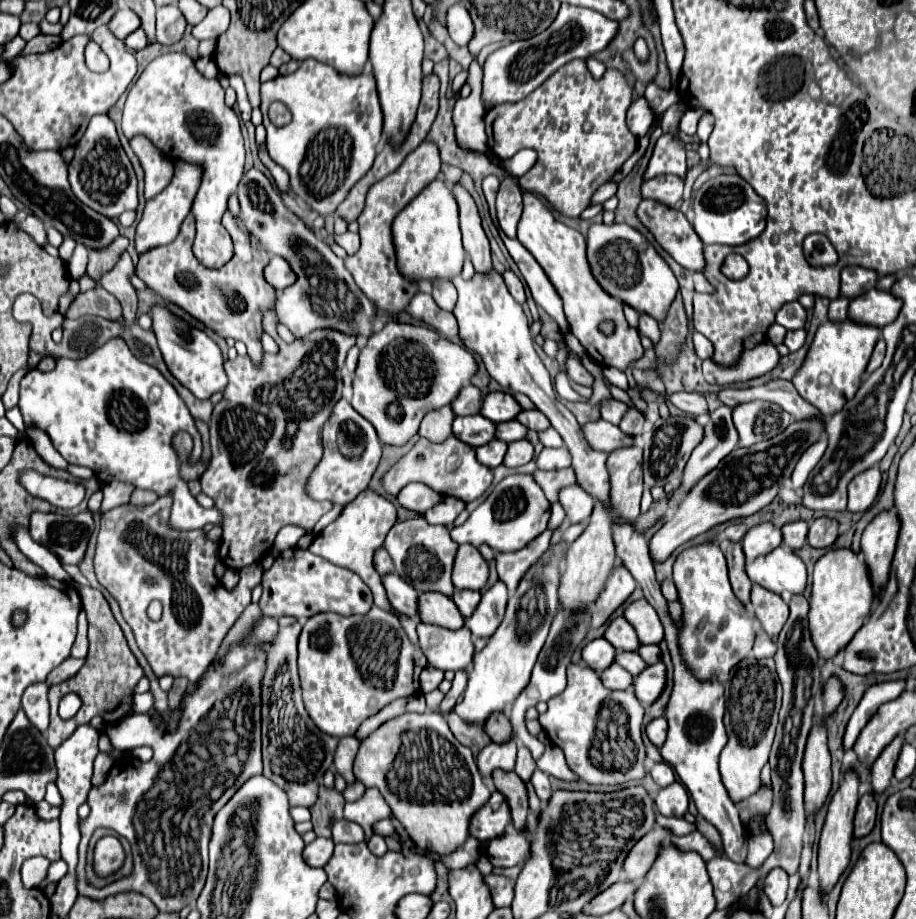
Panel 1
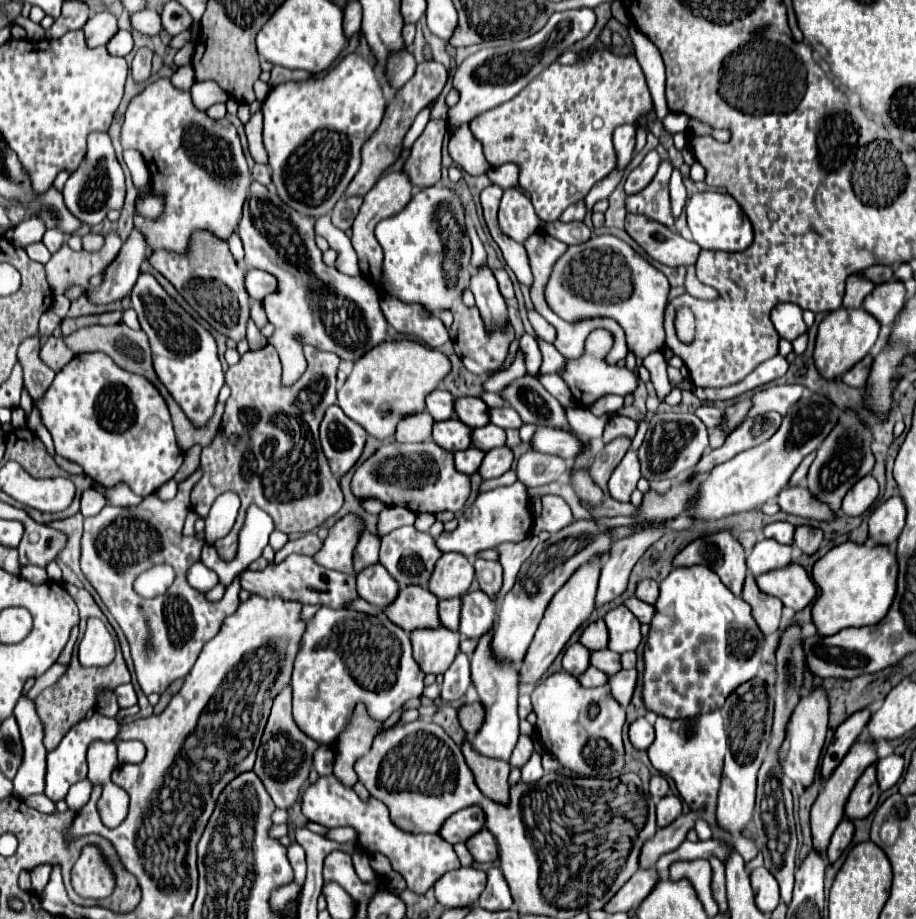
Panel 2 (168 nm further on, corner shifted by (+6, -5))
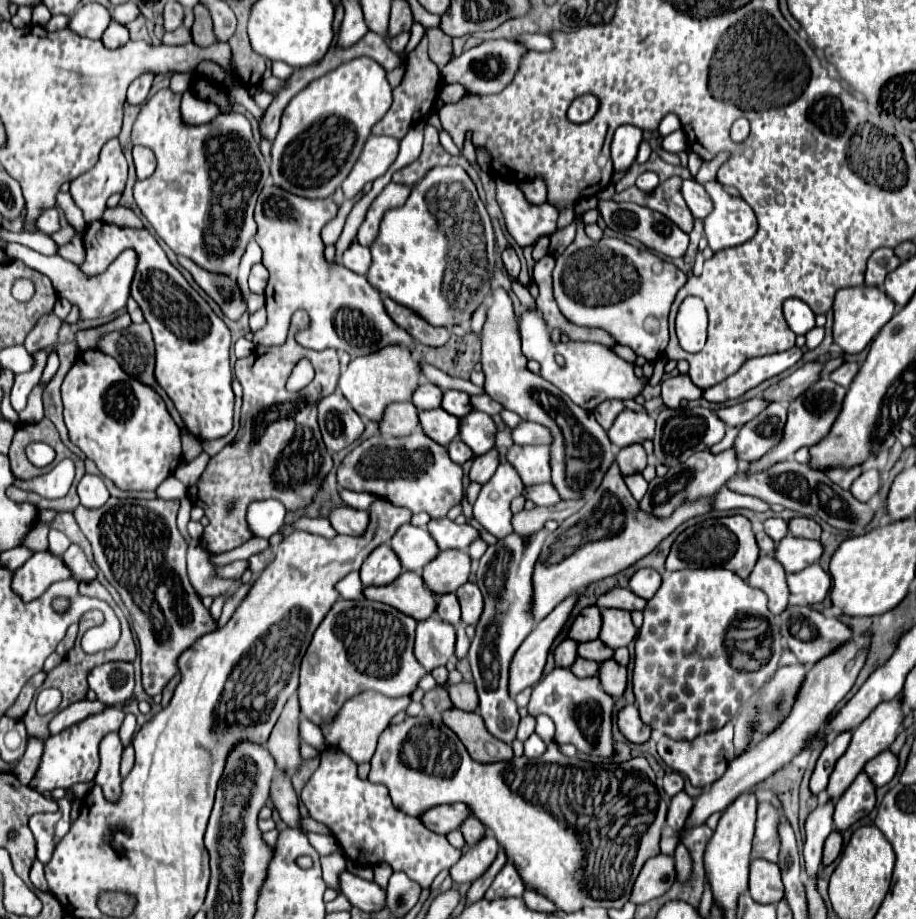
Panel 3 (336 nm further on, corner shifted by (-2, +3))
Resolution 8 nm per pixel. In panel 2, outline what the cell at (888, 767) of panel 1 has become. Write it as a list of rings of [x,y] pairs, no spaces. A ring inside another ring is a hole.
[[[874,766],[866,768],[864,774],[858,778],[856,786],[850,792],[850,798],[846,800],[844,806],[844,818],[854,822],[860,818],[866,818],[878,804],[878,784],[876,784],[876,774],[874,774]]]

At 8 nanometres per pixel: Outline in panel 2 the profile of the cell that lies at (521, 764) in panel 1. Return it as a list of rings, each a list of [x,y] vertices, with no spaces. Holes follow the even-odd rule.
[[[520,734],[518,744],[516,744],[516,748],[514,748],[514,752],[512,752],[512,758],[510,758],[510,766],[518,766],[518,768],[524,766],[526,758],[530,758],[532,752],[534,752],[534,744],[532,744],[530,736]]]

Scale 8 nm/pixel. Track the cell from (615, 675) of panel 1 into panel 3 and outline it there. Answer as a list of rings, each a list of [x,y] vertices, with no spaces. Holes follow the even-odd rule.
[[[578,658],[570,670],[572,670],[578,678],[586,678],[586,676],[594,676],[594,674],[598,674],[598,666],[600,666],[600,664],[594,662],[594,660]]]

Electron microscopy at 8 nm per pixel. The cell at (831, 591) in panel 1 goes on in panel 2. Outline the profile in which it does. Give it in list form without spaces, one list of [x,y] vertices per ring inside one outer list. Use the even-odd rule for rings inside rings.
[[[844,542],[814,564],[812,578],[820,590],[812,604],[814,624],[820,634],[834,634],[848,626],[870,626],[886,616],[896,594],[898,560],[890,546]]]

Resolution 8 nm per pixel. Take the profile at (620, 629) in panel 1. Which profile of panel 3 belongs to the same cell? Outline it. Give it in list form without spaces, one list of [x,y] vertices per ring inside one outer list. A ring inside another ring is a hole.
[[[590,606],[582,610],[582,614],[574,620],[570,628],[570,636],[576,642],[588,642],[598,638],[598,630],[602,630],[602,614],[598,606]]]

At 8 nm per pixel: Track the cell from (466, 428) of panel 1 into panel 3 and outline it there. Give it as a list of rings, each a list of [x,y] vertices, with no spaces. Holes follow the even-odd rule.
[[[426,410],[420,414],[420,424],[424,432],[434,438],[434,442],[448,446],[458,436],[458,418],[446,414],[446,410]]]

